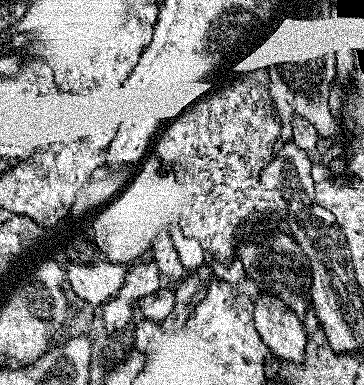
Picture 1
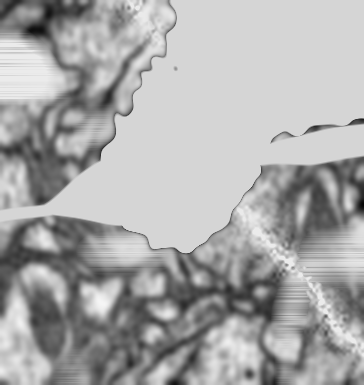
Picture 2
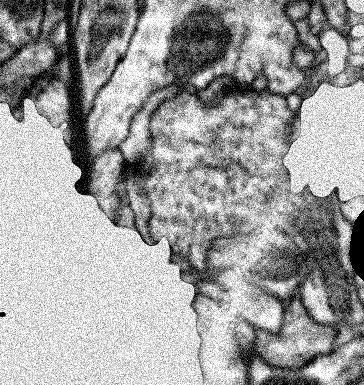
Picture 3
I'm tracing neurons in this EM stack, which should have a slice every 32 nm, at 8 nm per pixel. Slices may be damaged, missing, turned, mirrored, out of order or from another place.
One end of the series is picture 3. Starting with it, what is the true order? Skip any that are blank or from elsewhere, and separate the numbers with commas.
3, 2, 1

